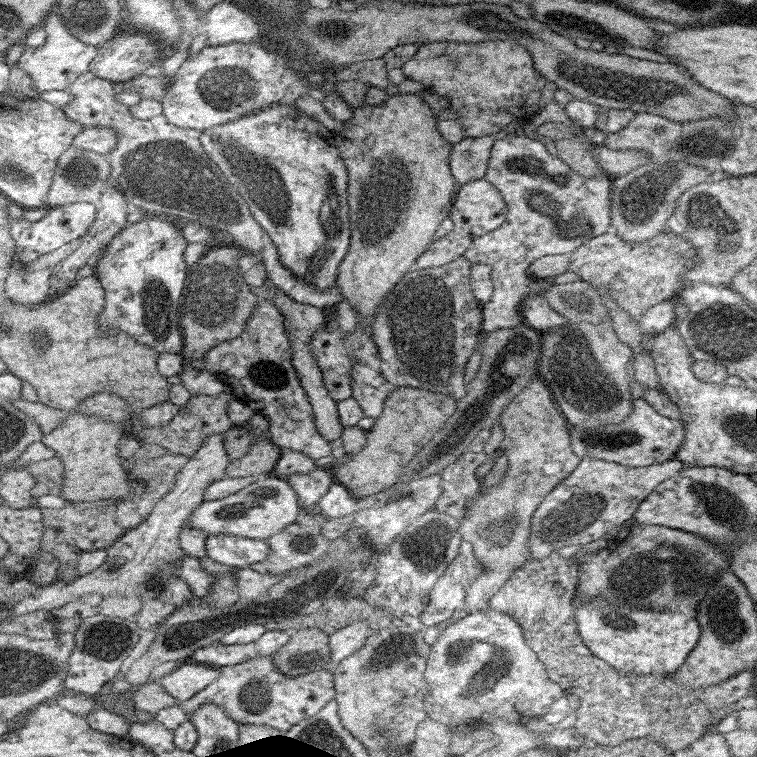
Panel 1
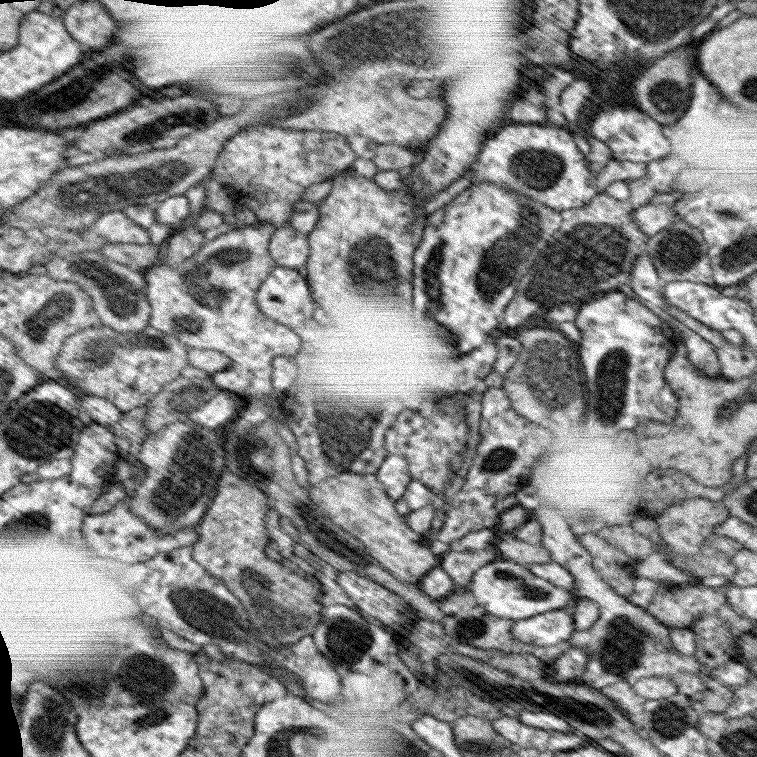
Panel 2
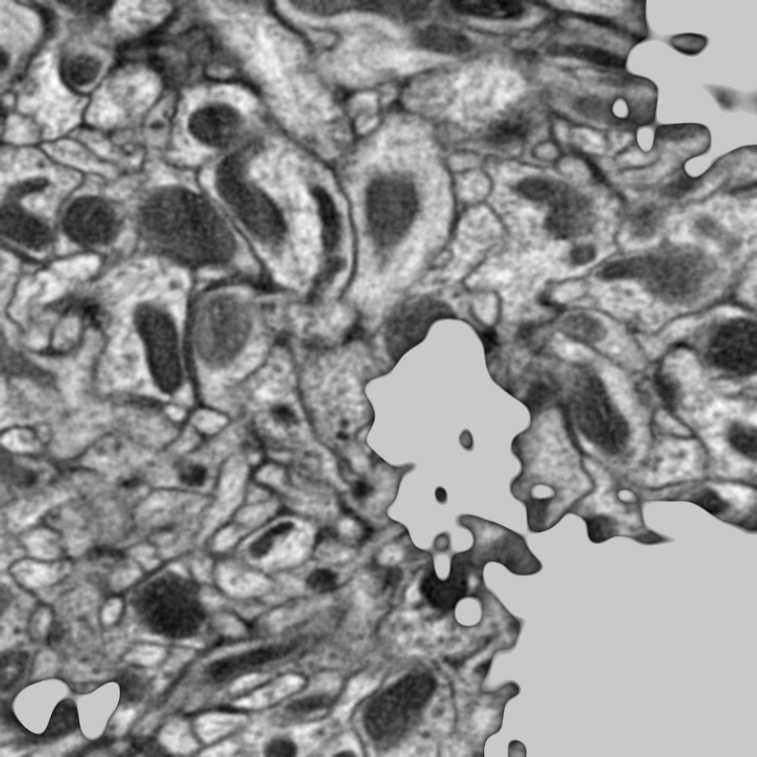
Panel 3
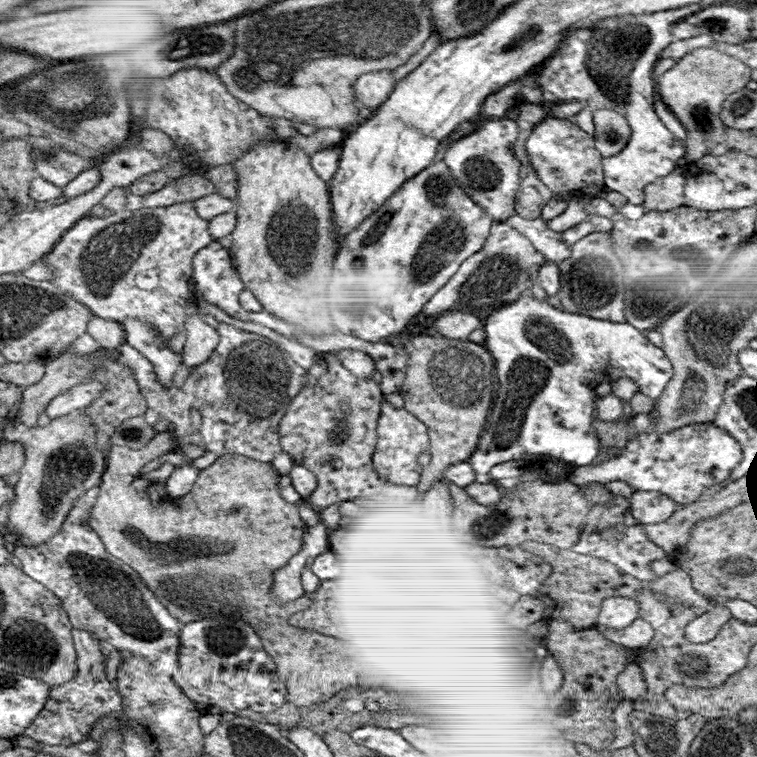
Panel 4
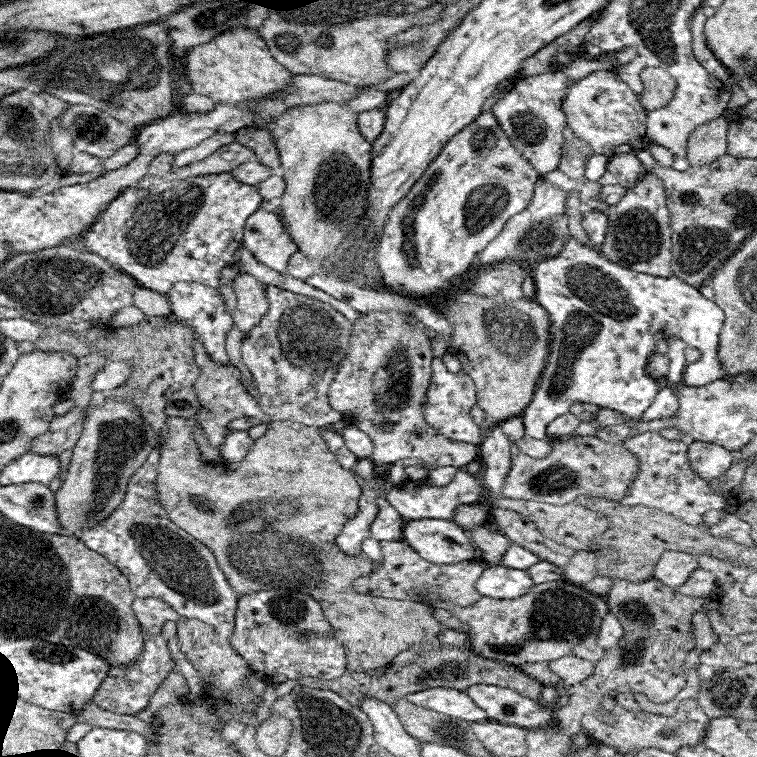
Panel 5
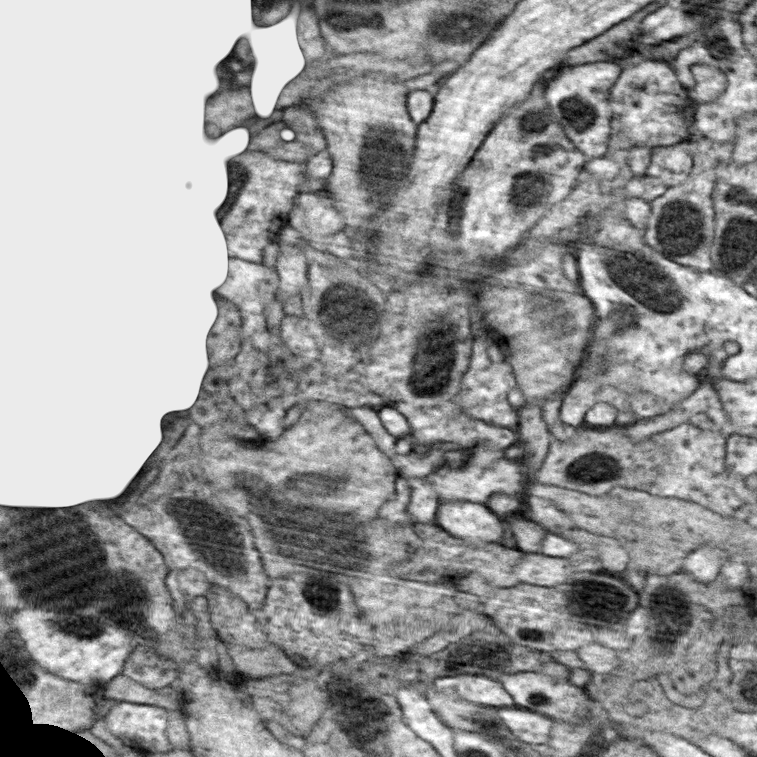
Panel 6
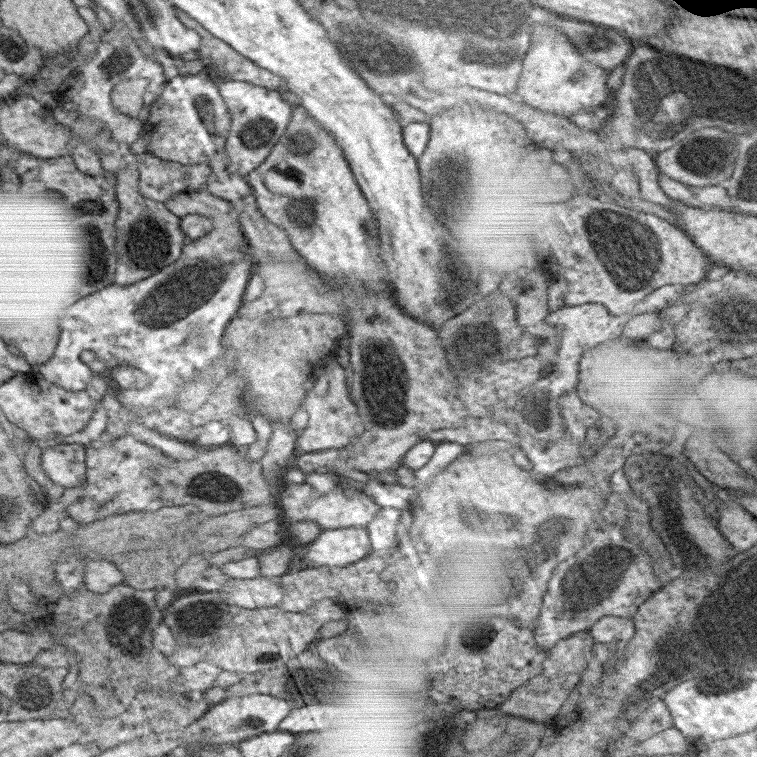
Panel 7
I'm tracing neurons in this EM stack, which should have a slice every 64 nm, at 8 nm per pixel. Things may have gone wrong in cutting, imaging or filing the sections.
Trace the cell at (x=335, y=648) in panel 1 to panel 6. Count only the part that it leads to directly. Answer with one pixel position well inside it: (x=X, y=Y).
(x=417, y=713)

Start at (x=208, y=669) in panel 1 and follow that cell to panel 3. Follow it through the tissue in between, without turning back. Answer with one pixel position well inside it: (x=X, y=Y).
(x=209, y=726)

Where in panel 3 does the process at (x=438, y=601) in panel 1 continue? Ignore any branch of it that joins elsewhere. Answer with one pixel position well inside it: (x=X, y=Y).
(x=599, y=531)

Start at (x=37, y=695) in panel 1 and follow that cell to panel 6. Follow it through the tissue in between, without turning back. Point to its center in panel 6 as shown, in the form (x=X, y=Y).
(x=662, y=717)

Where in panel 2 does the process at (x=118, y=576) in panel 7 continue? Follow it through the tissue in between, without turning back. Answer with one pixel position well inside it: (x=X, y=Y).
(x=752, y=568)

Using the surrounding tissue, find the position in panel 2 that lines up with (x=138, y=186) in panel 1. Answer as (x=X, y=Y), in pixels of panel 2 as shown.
(x=625, y=266)

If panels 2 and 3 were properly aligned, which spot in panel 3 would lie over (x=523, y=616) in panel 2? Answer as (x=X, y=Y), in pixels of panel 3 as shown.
(x=267, y=572)

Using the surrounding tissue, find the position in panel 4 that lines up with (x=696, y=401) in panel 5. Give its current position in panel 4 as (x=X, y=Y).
(x=641, y=450)

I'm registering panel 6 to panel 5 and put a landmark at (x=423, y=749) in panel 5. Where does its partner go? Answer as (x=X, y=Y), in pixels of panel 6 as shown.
(x=451, y=734)

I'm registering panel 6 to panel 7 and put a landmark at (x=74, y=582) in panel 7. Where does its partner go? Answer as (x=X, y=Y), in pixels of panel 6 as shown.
(x=728, y=573)

